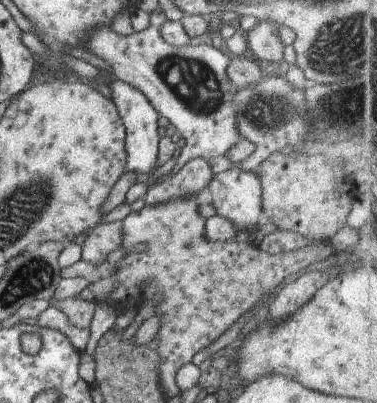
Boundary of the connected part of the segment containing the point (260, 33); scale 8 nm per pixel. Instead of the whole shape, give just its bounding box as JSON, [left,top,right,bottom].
[246,19,283,64]

